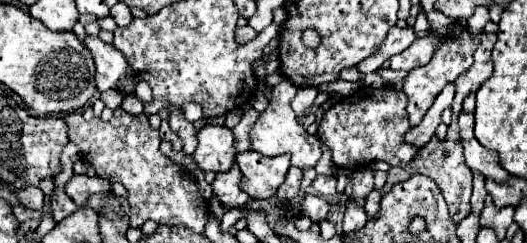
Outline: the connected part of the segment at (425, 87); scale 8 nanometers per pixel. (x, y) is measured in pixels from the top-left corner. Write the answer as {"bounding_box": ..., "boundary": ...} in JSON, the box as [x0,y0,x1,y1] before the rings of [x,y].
{"bounding_box":[403,29,479,127],"boundary":[[[465,29],[459,37],[451,37],[451,35],[439,35],[439,47],[435,49],[431,61],[419,69],[409,71],[409,75],[405,77],[403,83],[403,91],[409,97],[409,105],[407,105],[407,115],[409,115],[409,123],[411,127],[419,125],[419,121],[423,119],[423,115],[427,113],[427,109],[433,105],[435,97],[441,93],[441,89],[455,81],[459,75],[467,73],[467,69],[471,69],[473,65],[473,53],[479,47],[479,37],[471,37],[471,33]]]}

